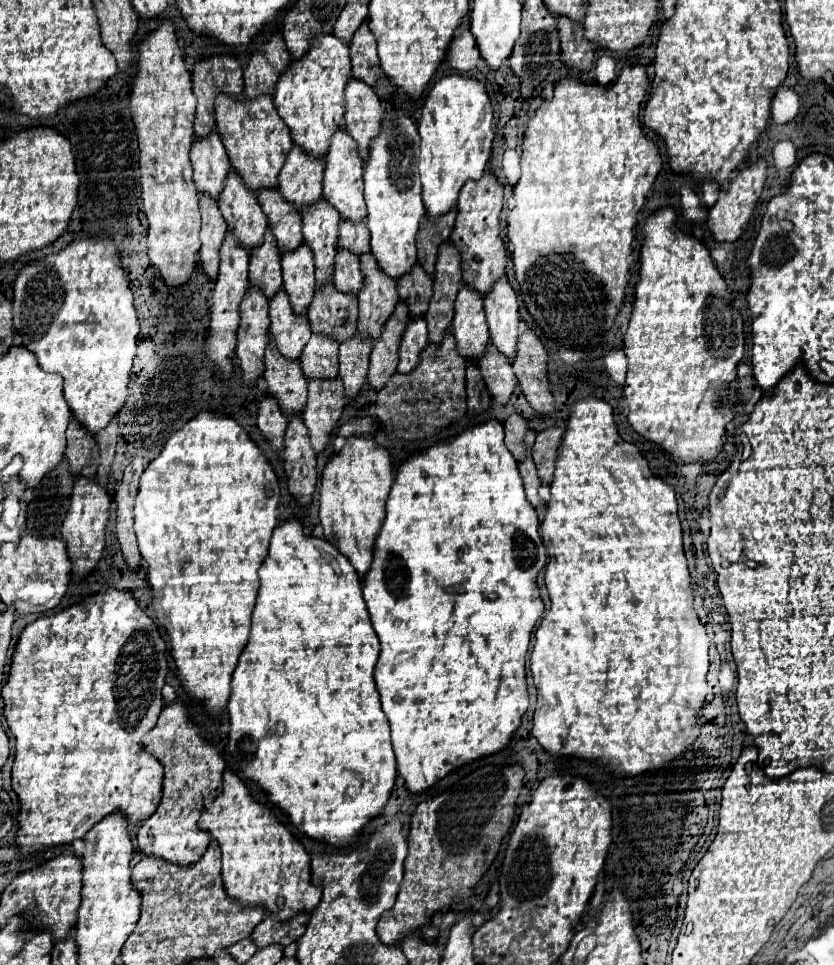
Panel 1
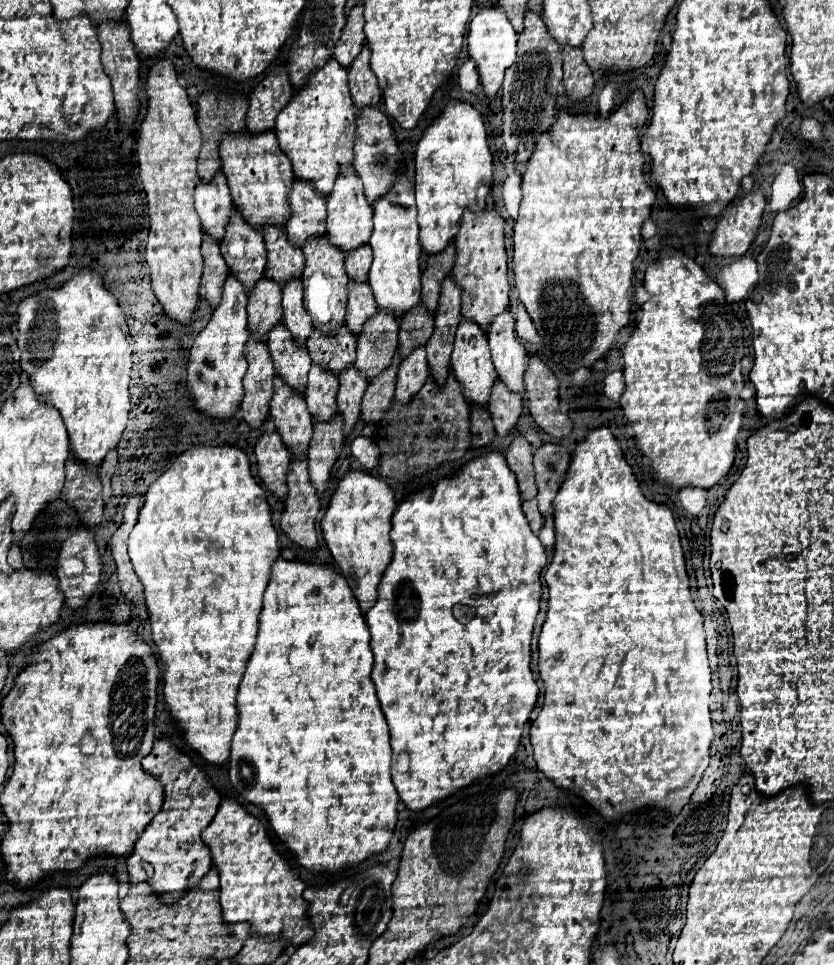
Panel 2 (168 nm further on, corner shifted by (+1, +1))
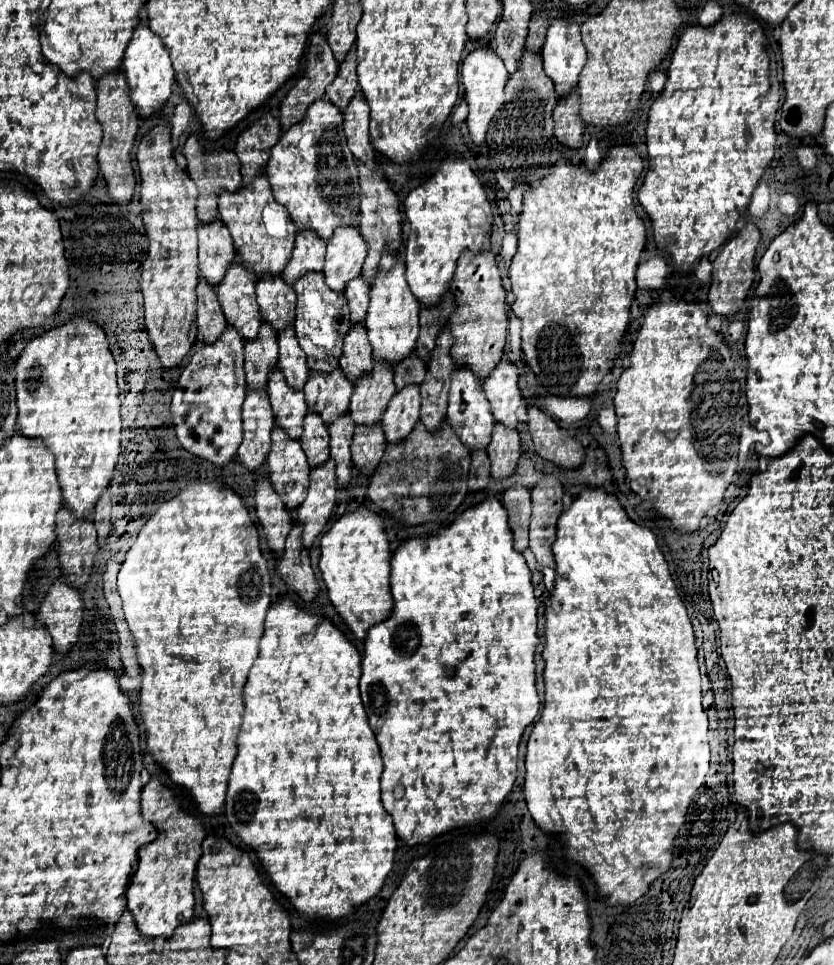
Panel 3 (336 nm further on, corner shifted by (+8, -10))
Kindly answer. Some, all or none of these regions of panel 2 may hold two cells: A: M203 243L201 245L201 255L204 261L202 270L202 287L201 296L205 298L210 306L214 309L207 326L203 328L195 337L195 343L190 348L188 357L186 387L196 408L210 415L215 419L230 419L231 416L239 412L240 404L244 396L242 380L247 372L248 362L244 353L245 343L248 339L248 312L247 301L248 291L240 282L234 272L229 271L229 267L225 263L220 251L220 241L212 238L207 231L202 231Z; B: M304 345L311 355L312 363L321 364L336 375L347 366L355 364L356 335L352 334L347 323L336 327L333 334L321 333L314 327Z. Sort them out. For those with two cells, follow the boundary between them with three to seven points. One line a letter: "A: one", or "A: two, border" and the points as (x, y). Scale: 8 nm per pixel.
A: two, border (230, 271), (222, 283), (220, 299), (215, 308)
B: one

